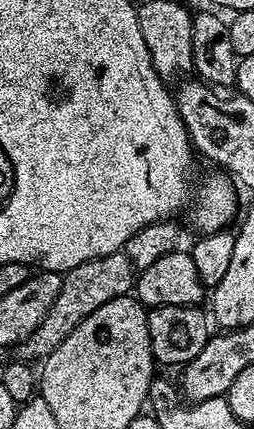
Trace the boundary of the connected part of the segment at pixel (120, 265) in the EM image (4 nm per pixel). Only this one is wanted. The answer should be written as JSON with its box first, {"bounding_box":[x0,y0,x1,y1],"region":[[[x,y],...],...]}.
{"bounding_box":[20,250,135,361],"region":[[[124,250],[116,251],[103,257],[95,257],[75,269],[64,272],[59,289],[59,297],[55,297],[55,305],[43,317],[43,321],[31,337],[27,337],[25,342],[20,344],[20,358],[25,361],[40,360],[49,355],[60,345],[65,338],[72,333],[99,305],[107,305],[115,297],[123,297],[130,294],[135,287],[135,268],[129,258],[125,256]]]}

